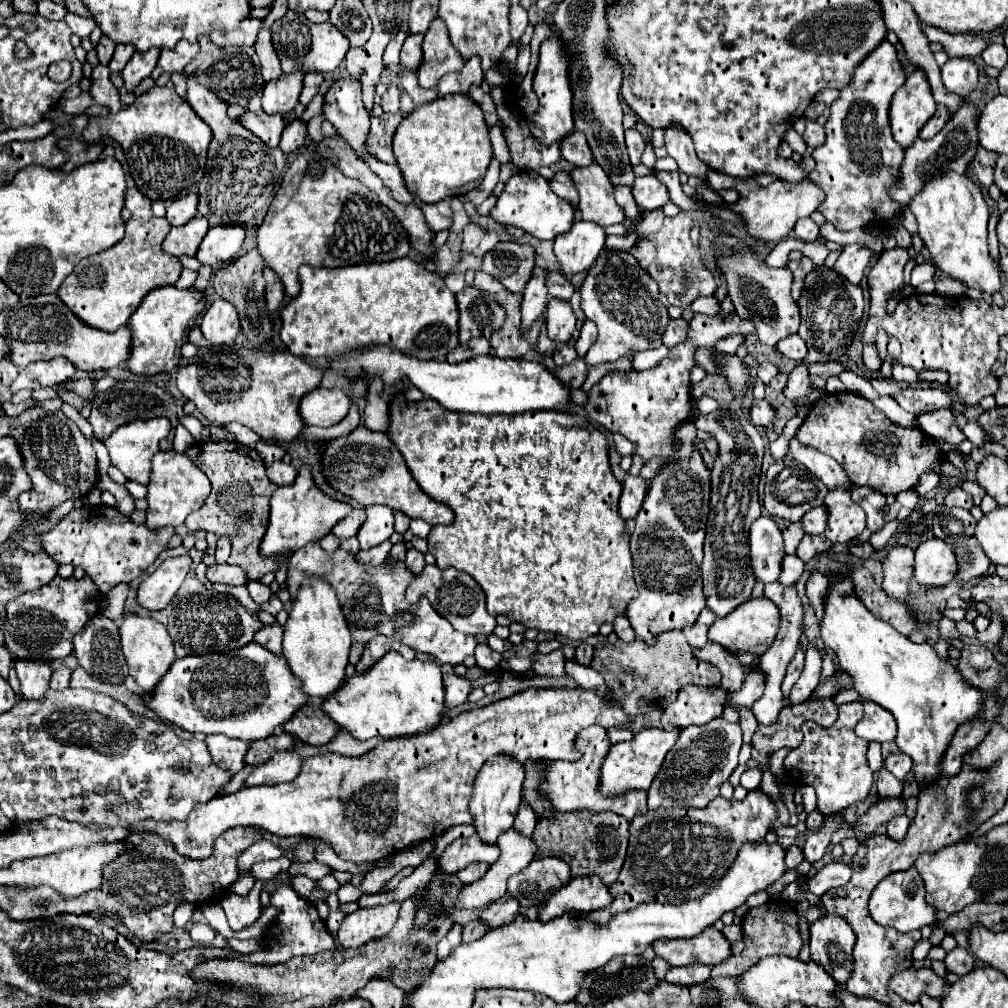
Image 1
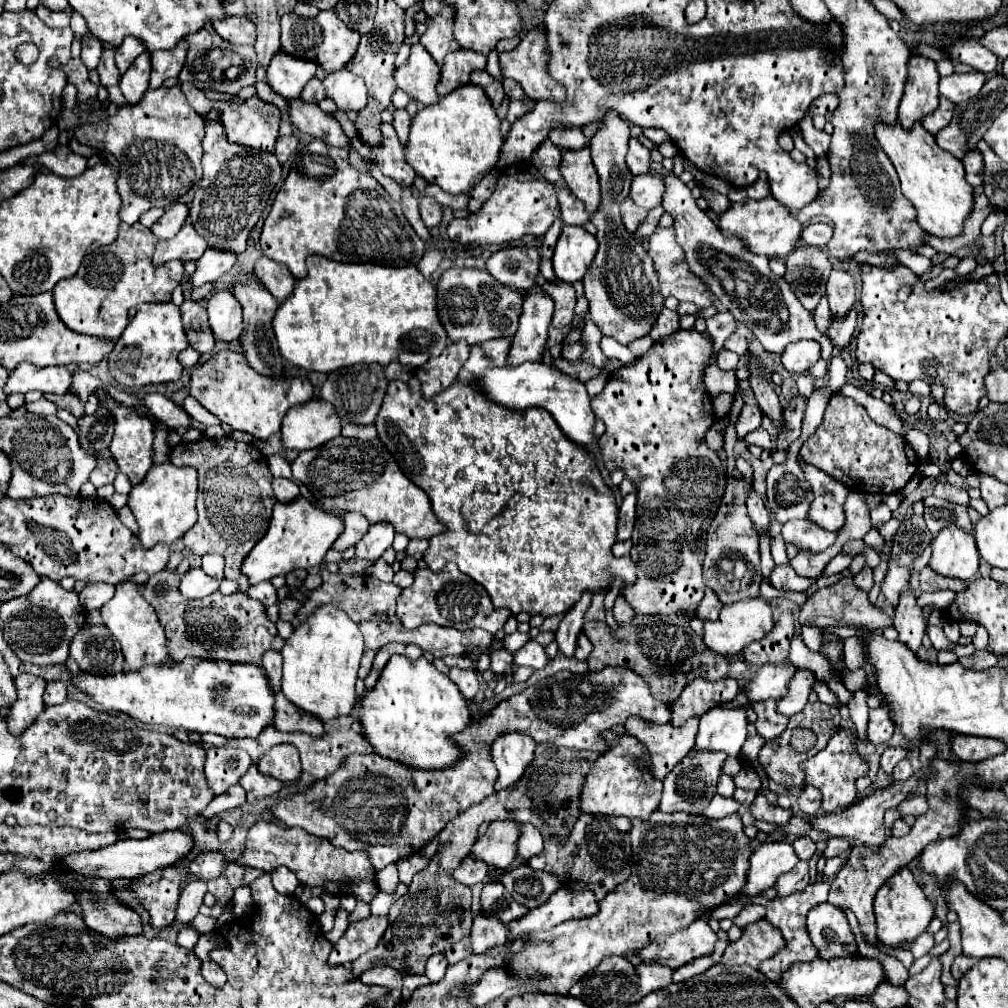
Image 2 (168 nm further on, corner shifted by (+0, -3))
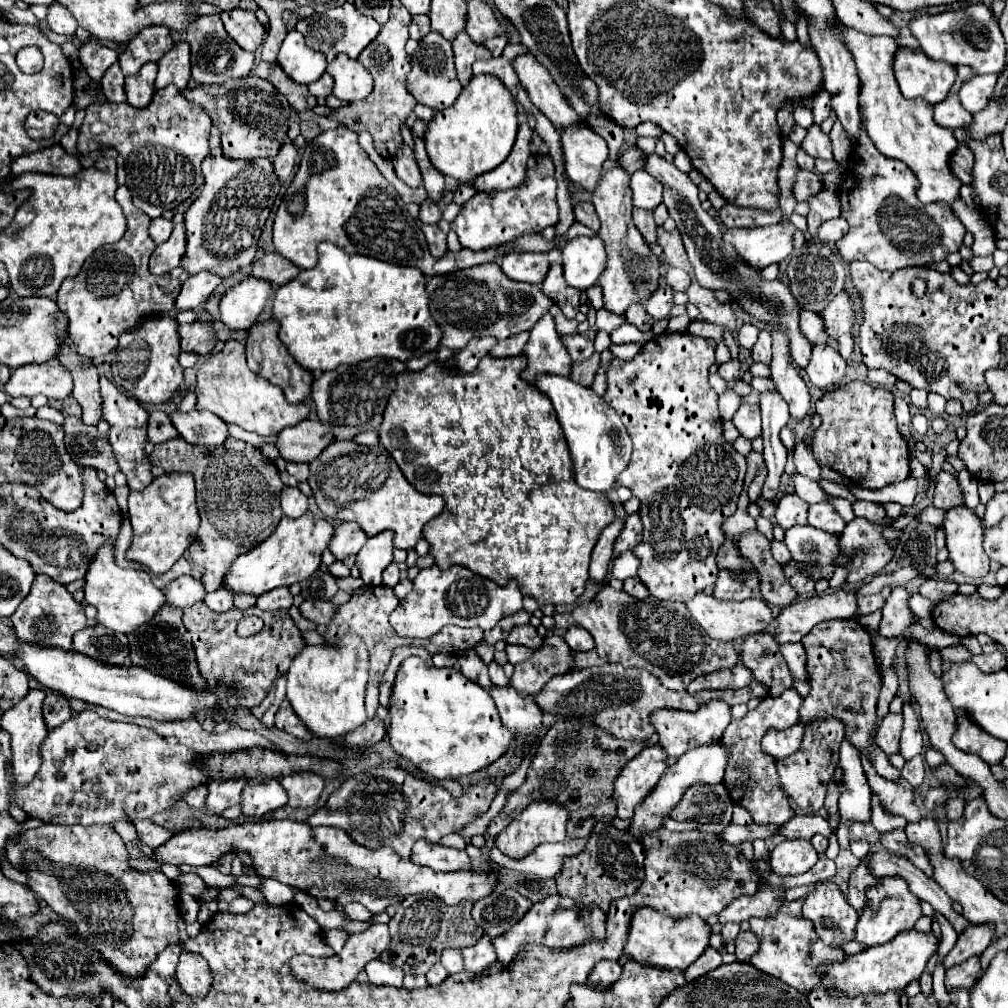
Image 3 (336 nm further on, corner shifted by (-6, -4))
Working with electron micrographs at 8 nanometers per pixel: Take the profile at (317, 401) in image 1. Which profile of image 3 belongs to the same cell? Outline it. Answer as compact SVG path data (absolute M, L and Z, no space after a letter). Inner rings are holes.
M303 420L277 434L277 450L285 462L311 462L331 444L331 428L319 420Z

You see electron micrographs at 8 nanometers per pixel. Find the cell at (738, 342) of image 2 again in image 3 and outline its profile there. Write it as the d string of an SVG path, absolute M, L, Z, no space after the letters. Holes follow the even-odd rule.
M743 324L741 330L737 332L737 342L741 348L753 348L753 344L757 342L757 332L759 328L753 324Z

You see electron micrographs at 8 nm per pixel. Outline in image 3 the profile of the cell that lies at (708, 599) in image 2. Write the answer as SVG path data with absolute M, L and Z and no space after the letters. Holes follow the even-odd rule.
M721 570L715 584L715 596L719 600L745 600L751 596L751 588L745 582L733 578L733 572Z

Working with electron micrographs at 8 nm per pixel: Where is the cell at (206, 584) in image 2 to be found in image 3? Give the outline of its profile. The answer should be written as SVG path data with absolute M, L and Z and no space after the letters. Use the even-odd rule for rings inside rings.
M179 576L177 580L171 580L163 588L163 594L165 594L165 604L183 610L201 602L205 590L201 580L193 580L193 576Z

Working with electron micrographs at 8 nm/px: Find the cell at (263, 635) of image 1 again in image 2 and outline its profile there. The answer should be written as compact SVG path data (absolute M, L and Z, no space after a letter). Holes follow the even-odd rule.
M267 651L267 655L263 655L261 665L263 665L263 669L267 671L267 675L271 679L273 691L279 693L279 683L281 683L281 653L279 651Z

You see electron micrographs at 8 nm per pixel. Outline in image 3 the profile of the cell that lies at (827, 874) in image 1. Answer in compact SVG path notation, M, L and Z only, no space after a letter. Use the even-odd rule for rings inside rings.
M799 898L793 902L785 902L785 906L781 906L775 914L749 920L751 932L761 942L759 950L749 958L749 964L773 978L783 980L785 984L797 988L799 992L809 994L809 990L821 982L819 966L831 962L843 962L845 954L839 946L827 946L817 936L813 924L809 924L809 920L803 918L803 901L804 899Z

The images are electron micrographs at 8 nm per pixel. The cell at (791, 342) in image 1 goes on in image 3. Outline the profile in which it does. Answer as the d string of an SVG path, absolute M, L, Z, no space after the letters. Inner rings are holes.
M813 346L813 356L805 372L815 388L829 392L841 386L845 378L845 368L847 362L839 356L839 352L829 346Z

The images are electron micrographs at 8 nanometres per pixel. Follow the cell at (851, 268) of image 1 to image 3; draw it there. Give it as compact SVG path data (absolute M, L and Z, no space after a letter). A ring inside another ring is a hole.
M845 292L837 294L827 308L823 308L819 312L819 316L823 318L825 324L825 334L837 342L839 346L839 354L847 360L853 352L853 336L851 336L851 328L853 328L853 320L855 320L855 312L853 312L853 304L849 300L849 296Z

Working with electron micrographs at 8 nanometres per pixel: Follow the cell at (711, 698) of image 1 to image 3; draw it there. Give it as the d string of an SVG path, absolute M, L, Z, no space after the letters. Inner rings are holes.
M739 662L733 668L721 668L721 670L715 670L711 674L697 676L695 680L691 680L687 690L689 692L697 692L697 690L703 690L703 688L731 688L731 690L737 690L737 688L745 688L751 682L751 678L753 678L753 674L749 672L749 668L745 668Z

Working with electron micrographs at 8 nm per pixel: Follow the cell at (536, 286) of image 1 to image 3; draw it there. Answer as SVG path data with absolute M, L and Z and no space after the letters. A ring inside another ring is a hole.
M549 312L533 326L523 354L527 358L527 368L521 378L527 382L533 382L539 374L571 374L571 356L555 332L555 320Z

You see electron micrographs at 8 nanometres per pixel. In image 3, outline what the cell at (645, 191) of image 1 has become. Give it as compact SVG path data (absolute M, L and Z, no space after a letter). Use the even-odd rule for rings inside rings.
M645 170L631 174L631 190L633 190L633 206L653 210L661 204L663 188L661 184Z

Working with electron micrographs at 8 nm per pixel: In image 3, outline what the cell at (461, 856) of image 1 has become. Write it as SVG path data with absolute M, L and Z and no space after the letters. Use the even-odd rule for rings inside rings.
M533 800L501 834L497 834L495 846L505 856L523 858L543 842L565 842L567 840L567 820L569 820L569 812L565 804L557 804L557 802L553 804L549 800Z

